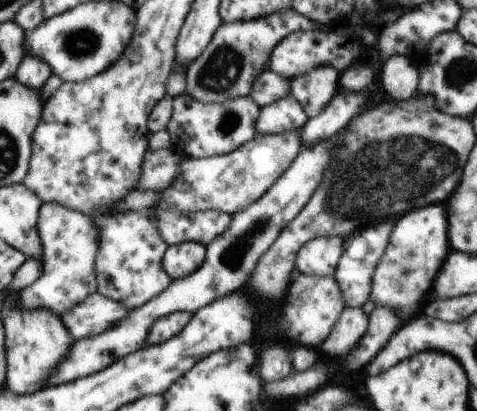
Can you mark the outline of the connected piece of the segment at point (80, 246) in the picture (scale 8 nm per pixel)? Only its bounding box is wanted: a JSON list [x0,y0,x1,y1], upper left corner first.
[19,202,99,315]

